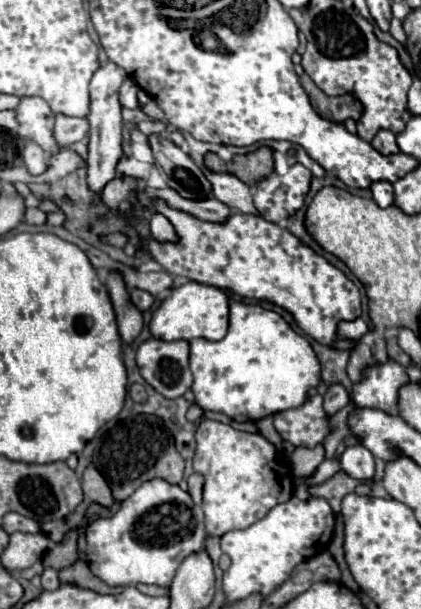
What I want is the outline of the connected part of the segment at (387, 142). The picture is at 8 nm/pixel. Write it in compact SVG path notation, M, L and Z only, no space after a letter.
M380 130L374 140L372 140L372 146L384 154L384 156L390 156L390 154L398 154L398 144L396 144L396 136L390 132L390 130Z

